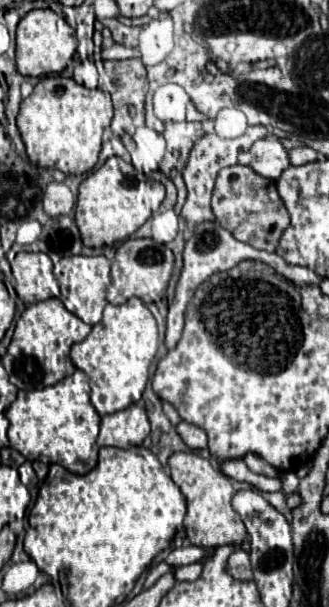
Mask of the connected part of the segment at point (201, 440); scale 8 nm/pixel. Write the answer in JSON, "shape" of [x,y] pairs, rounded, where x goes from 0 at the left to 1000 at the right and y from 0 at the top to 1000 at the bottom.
{"shape":[[[553,694],[541,703],[541,717],[559,723],[559,730],[578,736],[578,740],[620,740],[626,730],[632,730],[632,720],[626,720],[626,710],[602,700],[584,700],[571,694]]]}

